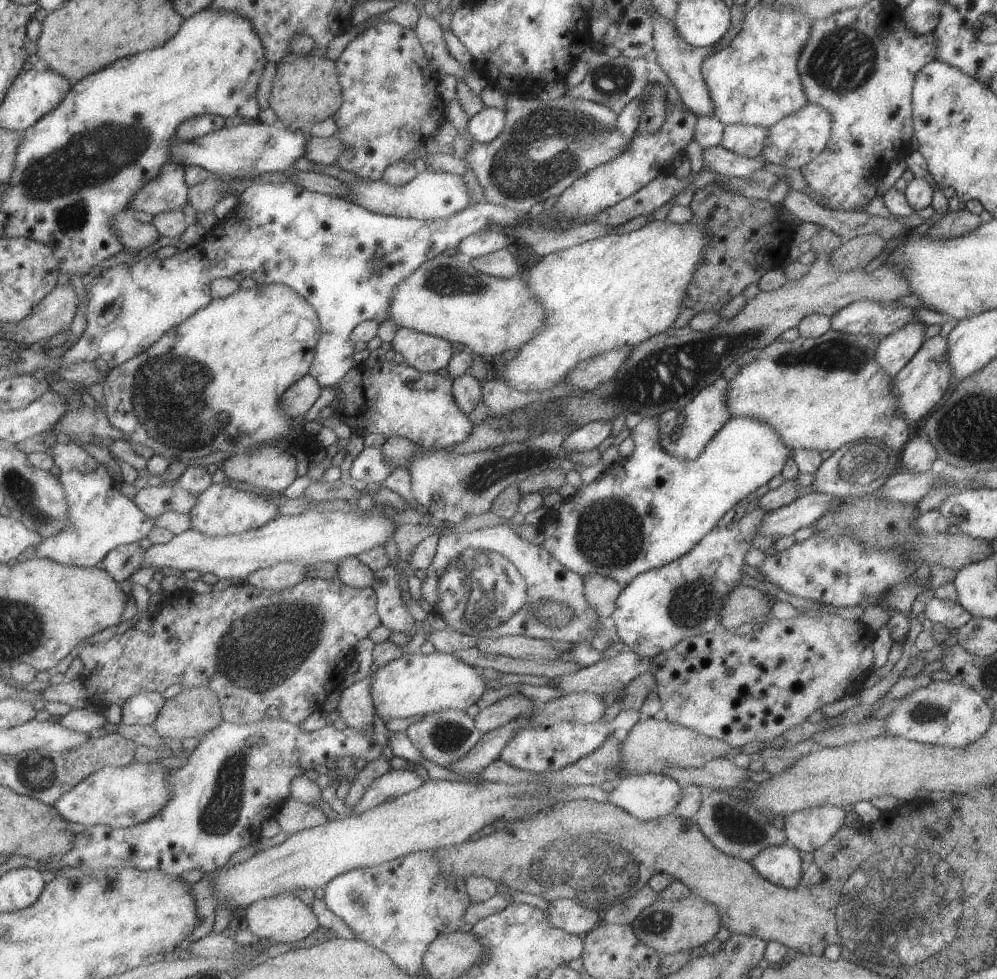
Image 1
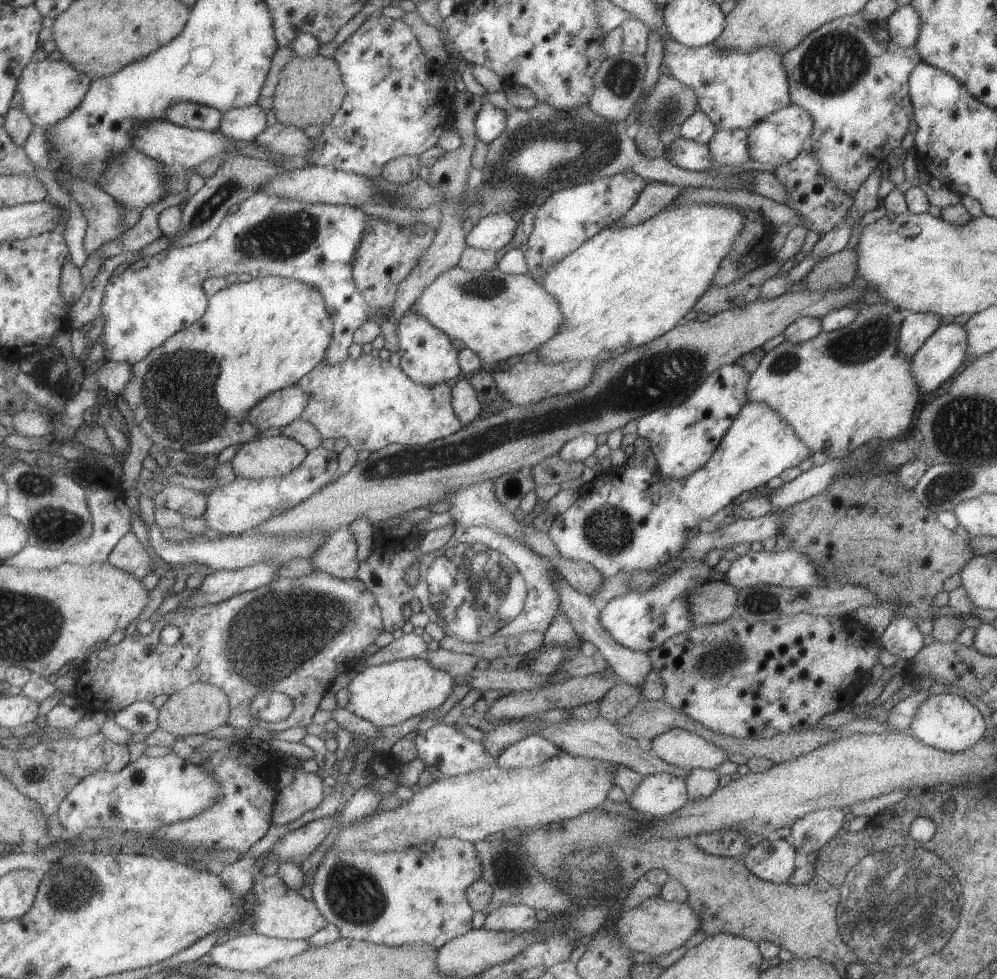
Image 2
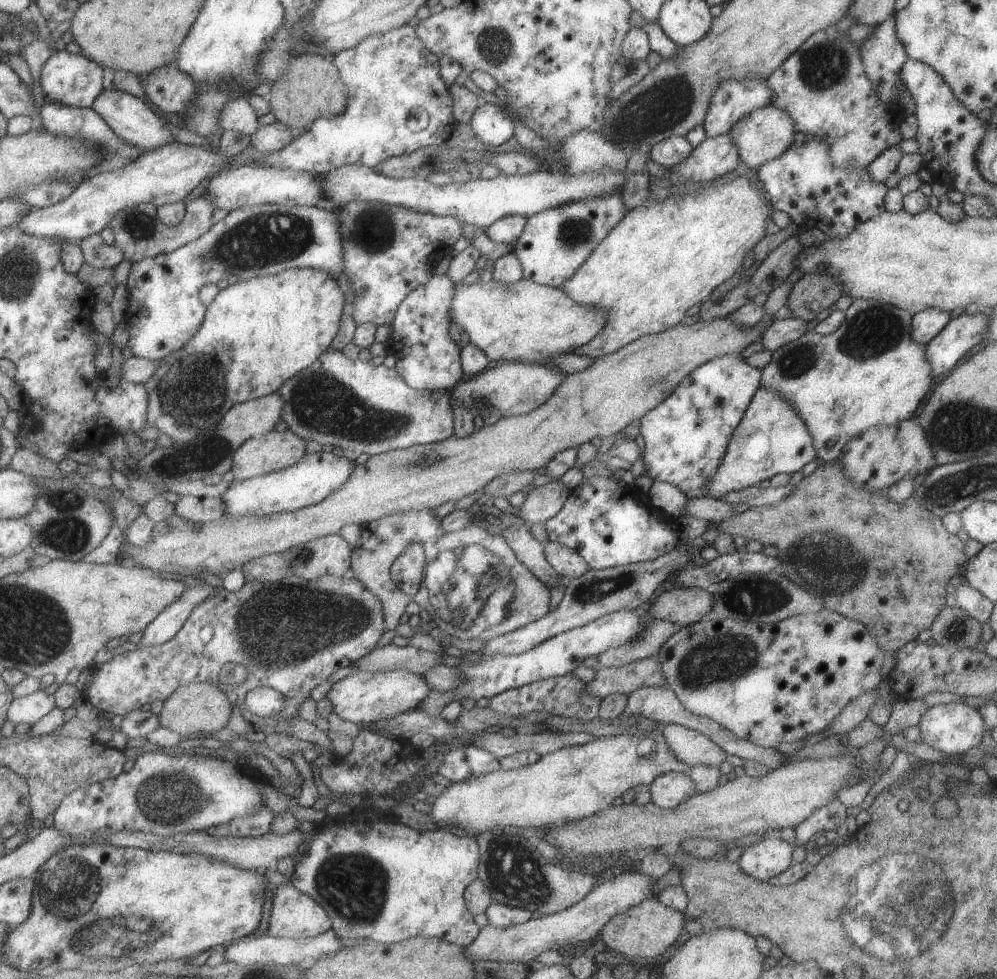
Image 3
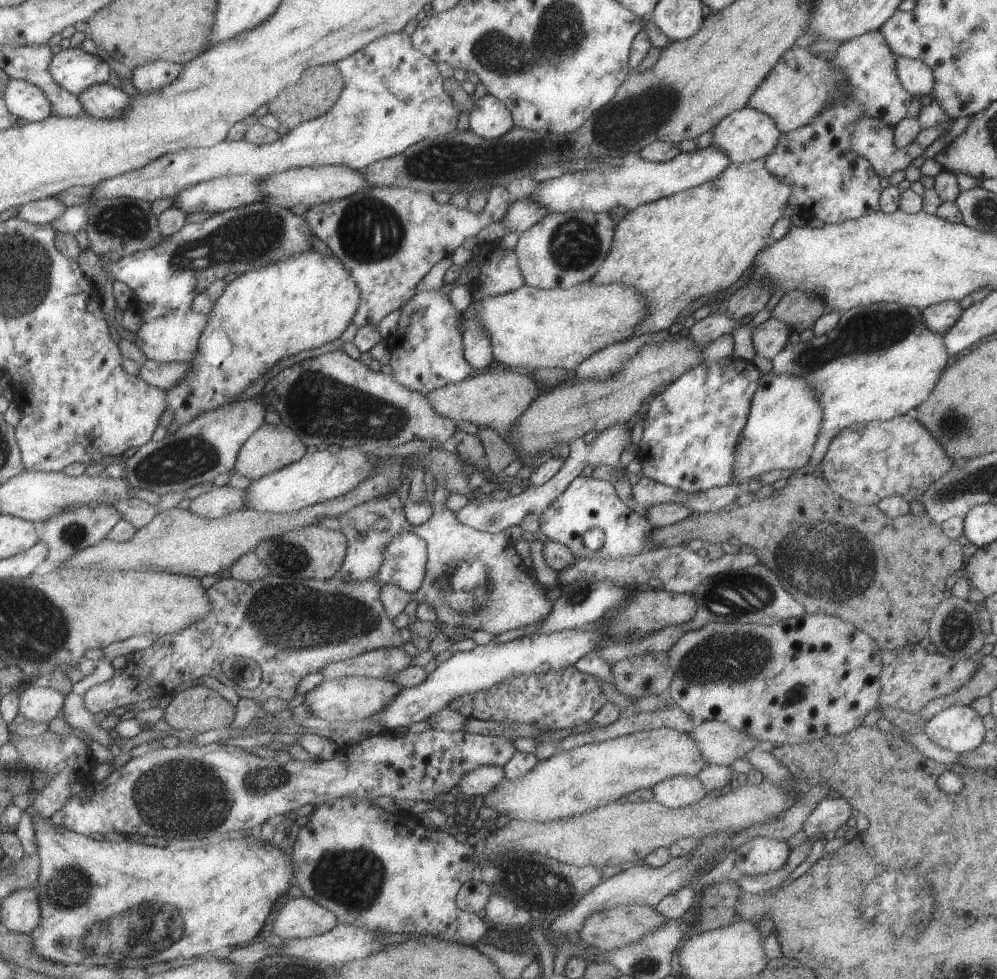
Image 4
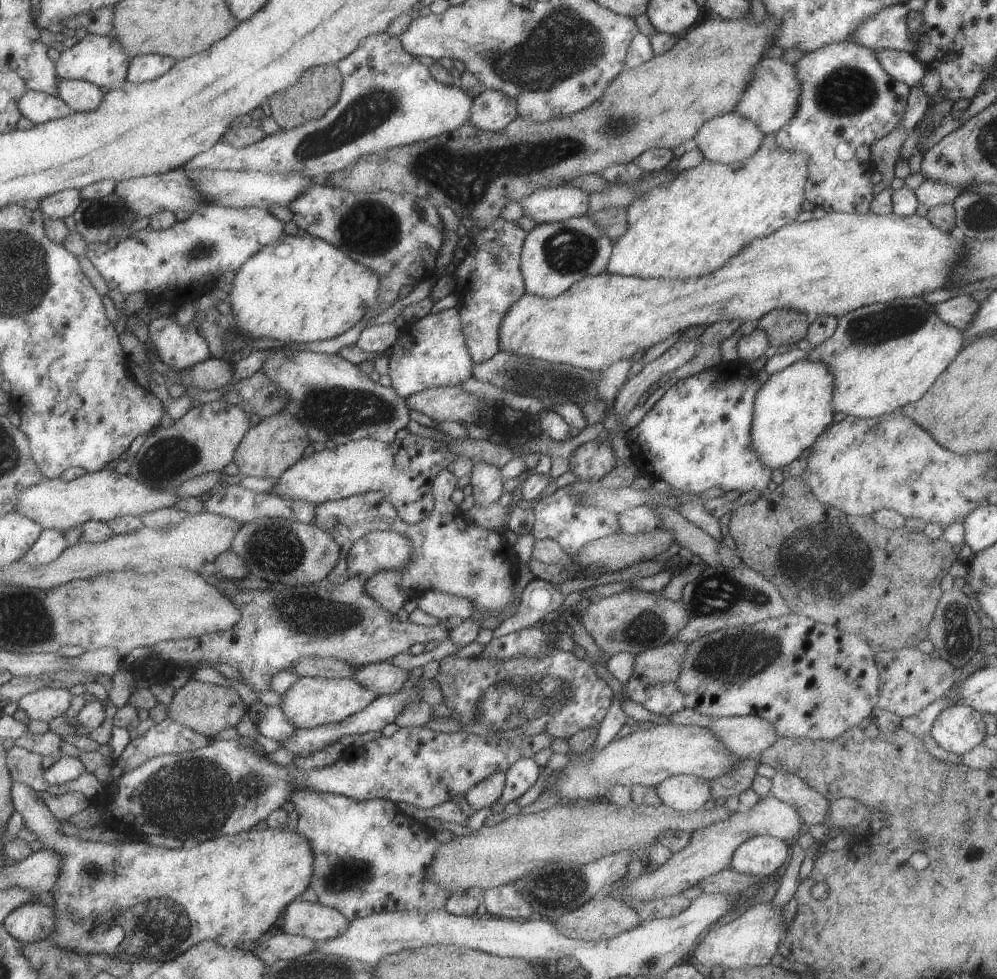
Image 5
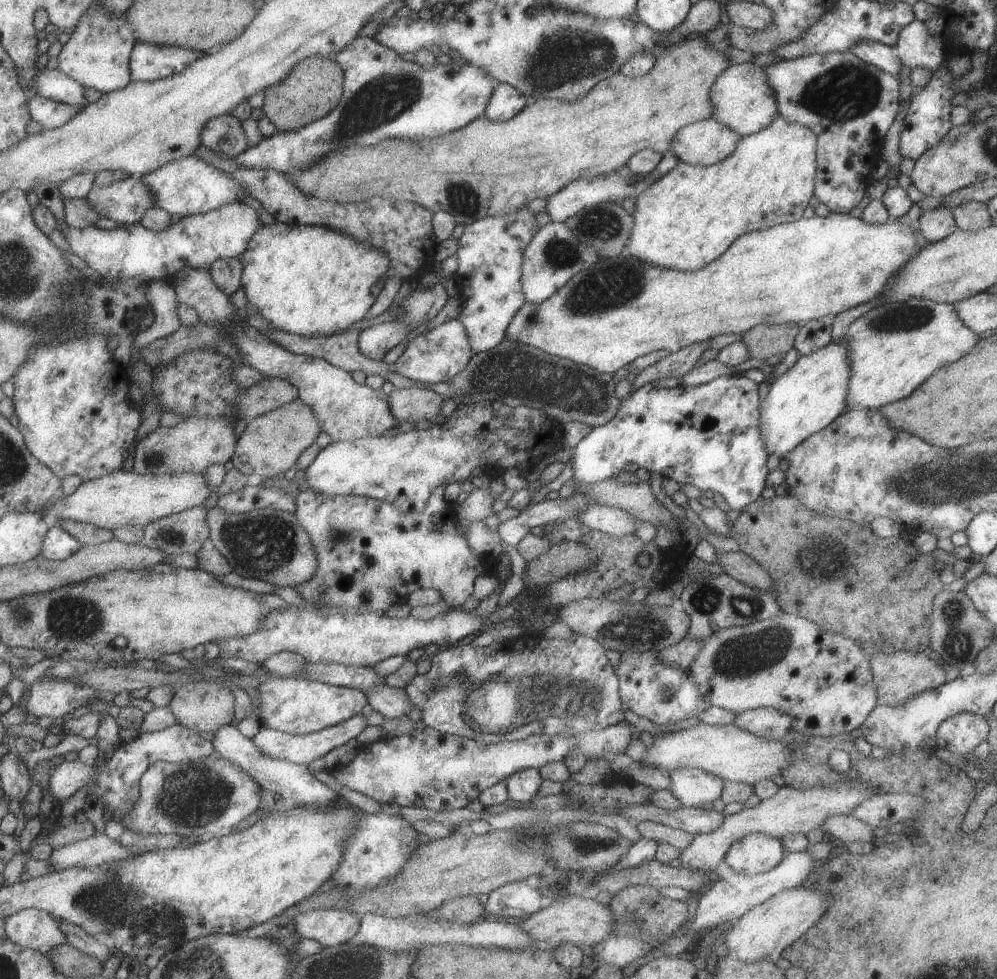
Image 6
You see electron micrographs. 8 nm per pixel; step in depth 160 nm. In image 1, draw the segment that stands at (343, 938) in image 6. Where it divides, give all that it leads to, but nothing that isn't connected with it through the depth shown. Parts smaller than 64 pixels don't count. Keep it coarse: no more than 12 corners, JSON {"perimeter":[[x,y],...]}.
{"perimeter":[[294,893],[251,904],[245,919],[256,938],[303,941],[318,929]]}

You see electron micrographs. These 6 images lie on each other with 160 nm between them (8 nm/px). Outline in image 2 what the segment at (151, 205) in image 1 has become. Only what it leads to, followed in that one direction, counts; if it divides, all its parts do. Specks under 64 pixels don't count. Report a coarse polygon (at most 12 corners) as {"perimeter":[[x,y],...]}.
{"perimeter":[[133,146],[97,185],[139,212],[169,195],[165,165]]}

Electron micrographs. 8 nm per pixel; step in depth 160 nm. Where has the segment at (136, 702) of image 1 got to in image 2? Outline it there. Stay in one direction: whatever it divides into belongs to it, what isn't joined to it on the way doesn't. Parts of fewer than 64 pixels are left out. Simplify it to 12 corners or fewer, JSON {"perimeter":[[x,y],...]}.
{"perimeter":[[140,701],[115,714],[117,724],[146,735],[159,726],[160,709]]}

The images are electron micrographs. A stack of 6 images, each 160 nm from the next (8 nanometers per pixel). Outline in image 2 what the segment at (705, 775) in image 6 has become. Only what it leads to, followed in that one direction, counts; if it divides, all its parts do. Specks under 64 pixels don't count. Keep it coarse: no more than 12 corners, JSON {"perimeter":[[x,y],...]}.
{"perimeter":[[643,777],[625,798],[631,809],[663,818],[686,801],[684,779]]}

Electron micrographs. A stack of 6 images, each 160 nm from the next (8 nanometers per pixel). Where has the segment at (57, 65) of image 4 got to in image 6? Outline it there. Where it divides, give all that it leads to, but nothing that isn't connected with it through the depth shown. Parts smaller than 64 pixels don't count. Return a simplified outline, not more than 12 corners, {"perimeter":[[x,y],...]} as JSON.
{"perimeter":[[95,3],[58,68],[101,93],[133,81],[138,35],[127,13]]}

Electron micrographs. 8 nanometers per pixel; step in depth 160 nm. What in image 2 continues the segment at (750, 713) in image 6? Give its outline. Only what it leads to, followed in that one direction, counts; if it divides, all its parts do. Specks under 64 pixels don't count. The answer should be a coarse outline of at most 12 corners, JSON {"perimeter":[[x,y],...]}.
{"perimeter":[[680,727],[643,748],[689,771],[717,770],[725,750]]}

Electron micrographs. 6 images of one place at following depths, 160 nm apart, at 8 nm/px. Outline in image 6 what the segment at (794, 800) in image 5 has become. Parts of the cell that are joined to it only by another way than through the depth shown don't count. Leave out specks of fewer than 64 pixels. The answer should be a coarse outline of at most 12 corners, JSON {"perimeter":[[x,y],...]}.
{"perimeter":[[850,814],[827,817],[822,828],[842,845],[876,841]]}

